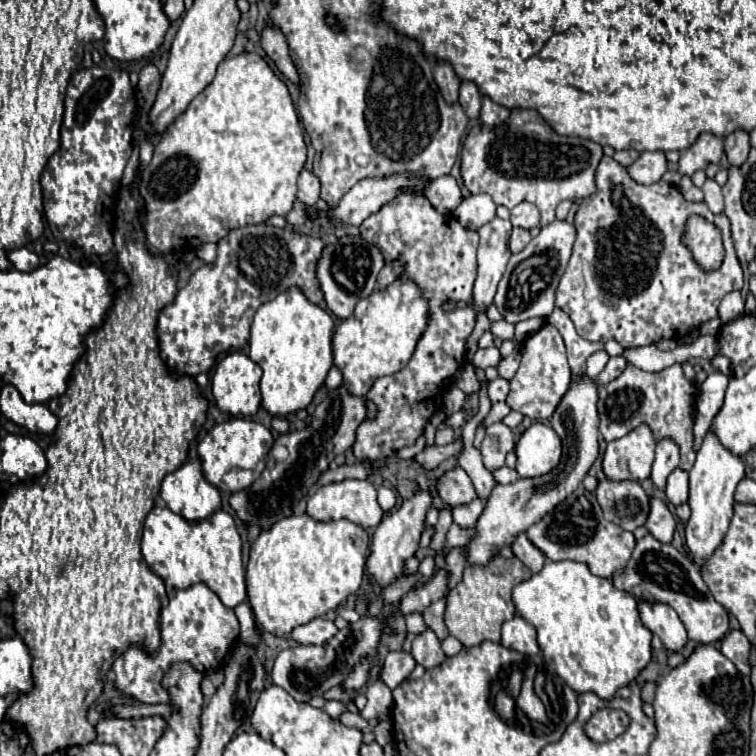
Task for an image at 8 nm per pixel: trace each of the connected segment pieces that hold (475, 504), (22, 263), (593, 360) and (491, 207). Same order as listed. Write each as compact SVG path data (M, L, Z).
M476 497L474 501L470 501L470 503L466 503L466 505L454 507L454 509L452 509L452 519L454 519L454 523L458 523L458 525L462 525L462 527L474 527L476 521L478 521L478 517L480 517L480 513L484 511L484 505L486 505L486 501L480 499L480 497Z
M24 247L10 251L8 259L12 261L14 269L18 269L18 271L32 271L32 269L38 267L38 255L28 251L28 249L24 249Z
M600 349L600 351L596 351L596 353L592 353L590 357L588 357L588 363L586 363L586 375L588 377L592 377L592 379L596 379L598 377L598 373L606 367L606 363L608 363L608 353L604 351L604 349Z
M486 193L470 195L458 205L458 209L454 211L454 217L460 221L462 227L476 231L484 223L488 223L496 217L496 203Z

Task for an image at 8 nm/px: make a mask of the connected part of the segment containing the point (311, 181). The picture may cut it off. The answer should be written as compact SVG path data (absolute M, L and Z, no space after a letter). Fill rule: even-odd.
M306 167L302 169L302 173L298 177L298 199L306 207L314 207L316 201L320 199L320 181L314 175L314 171L308 171Z

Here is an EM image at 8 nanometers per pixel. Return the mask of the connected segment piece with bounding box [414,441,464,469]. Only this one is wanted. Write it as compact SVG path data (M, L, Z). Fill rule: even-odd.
M454 441L454 443L444 445L444 447L434 445L434 447L428 447L428 449L424 449L422 453L418 453L414 459L416 459L418 463L422 463L426 469L434 469L434 467L438 467L442 461L446 461L446 459L458 455L462 449L464 449L464 443L462 443L462 441Z

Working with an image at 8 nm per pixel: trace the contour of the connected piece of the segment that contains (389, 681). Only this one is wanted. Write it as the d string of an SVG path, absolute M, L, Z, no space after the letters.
M392 651L388 653L384 665L382 665L382 679L384 683L394 689L398 687L416 667L416 661L412 663L412 655L406 651Z

